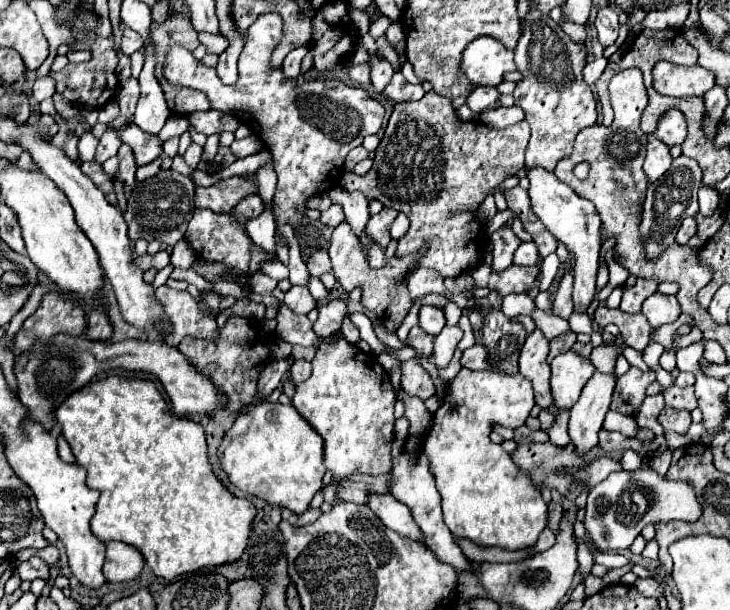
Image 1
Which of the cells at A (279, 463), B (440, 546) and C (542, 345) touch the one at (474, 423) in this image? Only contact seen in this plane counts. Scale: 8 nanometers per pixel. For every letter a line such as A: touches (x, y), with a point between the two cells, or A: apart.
A: apart
B: touches (438, 491)
C: touches (531, 386)

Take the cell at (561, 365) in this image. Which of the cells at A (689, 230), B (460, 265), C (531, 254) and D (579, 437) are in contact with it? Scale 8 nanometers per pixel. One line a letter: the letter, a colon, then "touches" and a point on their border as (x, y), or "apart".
A: apart
B: apart
C: apart
D: touches (581, 390)

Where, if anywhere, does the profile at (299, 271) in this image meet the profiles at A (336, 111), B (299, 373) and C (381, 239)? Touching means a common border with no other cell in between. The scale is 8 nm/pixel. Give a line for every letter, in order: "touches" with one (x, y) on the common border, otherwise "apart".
A: touches (287, 225)
B: apart
C: apart

